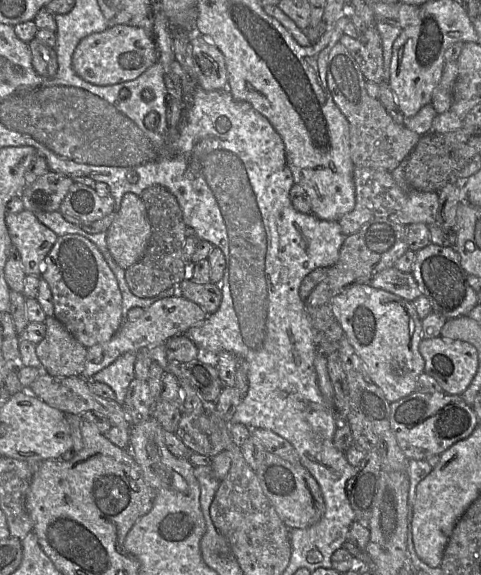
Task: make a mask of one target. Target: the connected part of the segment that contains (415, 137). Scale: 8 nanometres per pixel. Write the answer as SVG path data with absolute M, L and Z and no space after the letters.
M338 42L331 49L326 68L328 90L341 113L349 124L350 155L355 166L393 172L412 152L421 135L396 123L377 98L371 97L365 88L365 77L351 53Z

